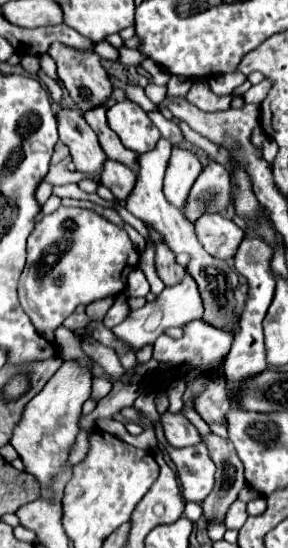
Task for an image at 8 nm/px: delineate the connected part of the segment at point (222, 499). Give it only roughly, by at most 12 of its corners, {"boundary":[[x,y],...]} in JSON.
{"boundary":[[208,435],[216,485],[202,515],[224,521],[246,487],[244,465],[230,441]]}

